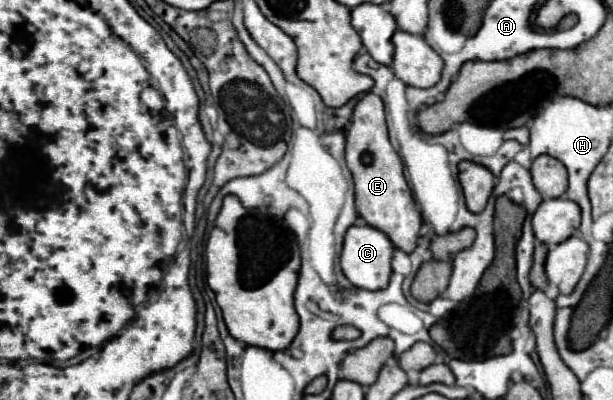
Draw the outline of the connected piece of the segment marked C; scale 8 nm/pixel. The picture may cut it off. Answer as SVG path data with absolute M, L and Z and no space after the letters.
M353 225L345 233L343 251L341 251L341 269L343 269L345 277L359 289L367 289L367 291L385 289L389 285L389 277L391 277L393 251L395 251L393 243L379 229L369 227L369 225L363 225L363 227Z

